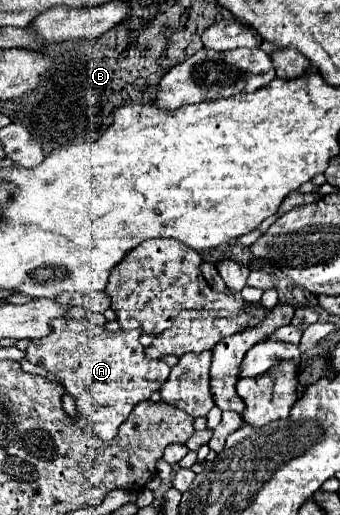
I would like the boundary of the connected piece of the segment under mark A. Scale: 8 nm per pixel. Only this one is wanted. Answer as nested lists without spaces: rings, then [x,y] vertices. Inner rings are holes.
[[[56,318],[50,322],[52,332],[46,338],[32,340],[26,348],[26,360],[42,366],[60,380],[76,402],[78,412],[88,418],[94,434],[100,440],[114,440],[120,424],[130,416],[132,408],[148,400],[152,392],[170,374],[170,366],[160,360],[148,360],[144,346],[140,344],[142,330],[118,330],[108,332],[102,326],[92,324],[88,318]]]

